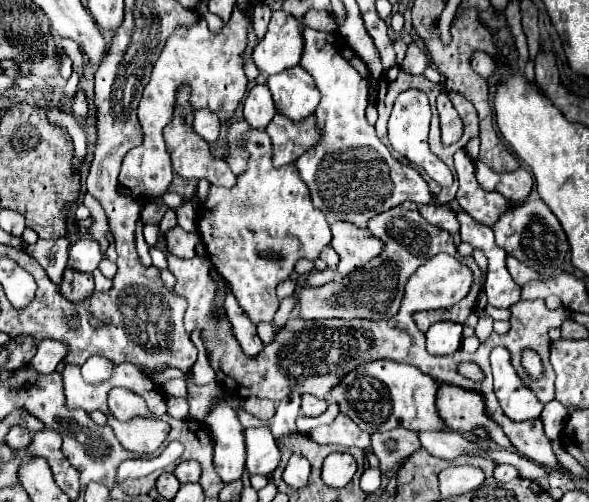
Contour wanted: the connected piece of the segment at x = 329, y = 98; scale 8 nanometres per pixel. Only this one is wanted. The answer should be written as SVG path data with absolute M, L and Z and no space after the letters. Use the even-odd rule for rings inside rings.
M302 27L302 39L304 51L300 65L314 77L314 83L322 93L316 113L322 139L314 149L296 159L296 167L310 189L316 209L326 215L328 223L350 221L364 229L374 215L398 207L404 201L438 205L422 175L412 165L392 157L388 147L376 137L374 127L368 125L364 117L370 85L366 63L344 45L338 33L322 33Z

